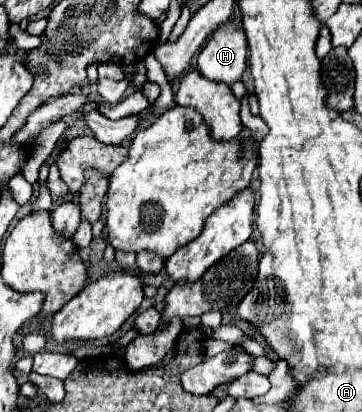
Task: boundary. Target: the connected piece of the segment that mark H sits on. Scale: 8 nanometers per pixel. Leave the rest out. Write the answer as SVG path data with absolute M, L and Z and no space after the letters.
M231 21L223 23L215 35L205 43L197 57L197 71L217 83L233 85L241 81L241 75L247 67L247 39L241 29Z

